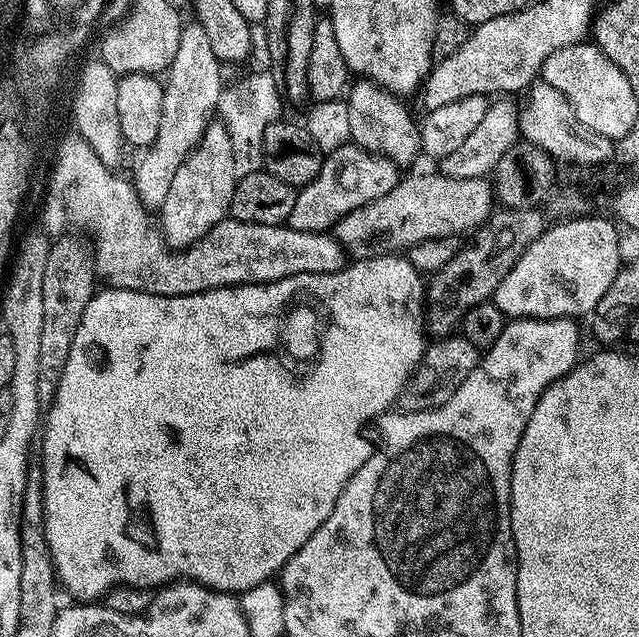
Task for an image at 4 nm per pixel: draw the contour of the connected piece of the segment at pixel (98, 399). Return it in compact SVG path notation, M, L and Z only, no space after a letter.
M398 253L378 254L375 258L361 258L332 274L298 274L276 282L251 282L248 286L222 286L200 294L161 296L136 290L100 289L91 297L89 304L85 307L85 316L81 316L81 328L77 328L77 336L73 336L73 348L69 348L69 360L65 364L65 372L61 372L61 380L55 393L55 399L46 411L45 429L41 434L41 446L43 442L43 463L41 463L43 511L45 512L43 527L45 528L45 540L49 544L49 552L55 565L58 585L64 591L67 589L75 597L72 599L83 604L91 604L108 594L112 586L133 586L136 590L146 590L148 588L162 588L176 580L186 580L192 584L208 586L210 590L220 590L226 594L238 596L257 584L272 581L282 571L283 565L303 547L305 540L309 540L309 536L313 536L313 532L317 532L317 528L321 528L321 524L325 524L325 520L329 520L329 512L333 512L333 508L337 504L337 496L341 496L345 484L351 478L351 473L357 468L361 468L361 464L365 464L365 460L373 452L373 446L363 439L363 429L366 428L367 422L374 423L376 419L388 413L398 403L403 385L409 381L412 372L423 359L425 326L420 315L418 318L411 311L411 298L422 299L424 294L425 282L419 271L413 268L413 264L406 256L400 256Z

